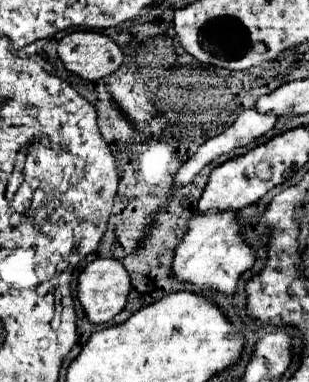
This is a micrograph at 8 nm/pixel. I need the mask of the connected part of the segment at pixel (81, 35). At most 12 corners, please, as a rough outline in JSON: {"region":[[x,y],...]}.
{"region":[[102,33],[60,39],[64,67],[98,81],[122,65],[122,49]]}

